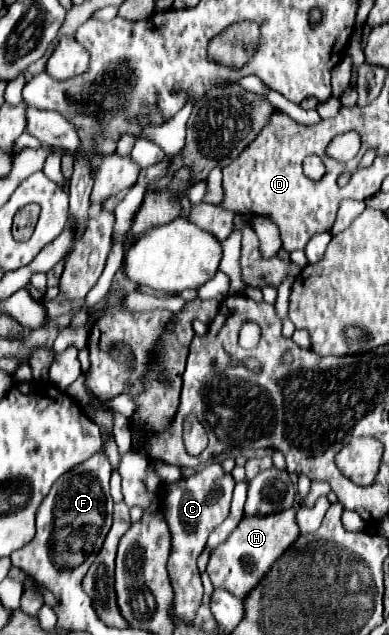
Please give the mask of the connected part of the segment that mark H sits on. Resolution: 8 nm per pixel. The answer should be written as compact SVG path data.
M289 508L269 516L243 518L225 544L211 550L211 560L207 574L213 582L213 588L227 590L237 598L247 598L247 594L267 576L267 570L279 560L279 554L285 554L291 544L299 538L299 526L295 520L297 510Z

